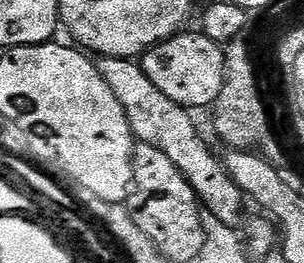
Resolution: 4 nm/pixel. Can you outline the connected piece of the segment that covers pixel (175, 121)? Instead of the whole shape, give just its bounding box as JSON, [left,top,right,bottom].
[97,57,244,227]

